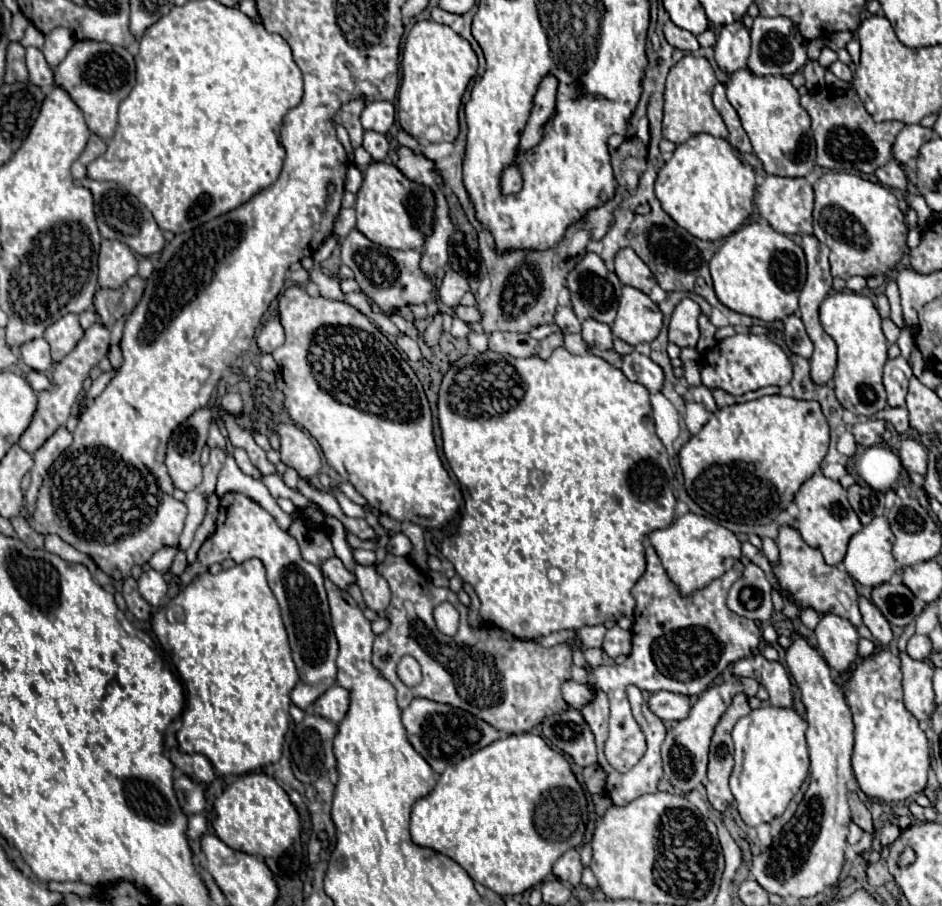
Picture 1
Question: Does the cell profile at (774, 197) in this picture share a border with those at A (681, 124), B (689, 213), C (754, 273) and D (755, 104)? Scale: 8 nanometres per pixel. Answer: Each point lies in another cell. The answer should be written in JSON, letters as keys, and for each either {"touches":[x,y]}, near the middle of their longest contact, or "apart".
{"A":"apart","B":{"touches":[755,198]},"C":{"touches":[777,230]},"D":{"touches":[789,177]}}

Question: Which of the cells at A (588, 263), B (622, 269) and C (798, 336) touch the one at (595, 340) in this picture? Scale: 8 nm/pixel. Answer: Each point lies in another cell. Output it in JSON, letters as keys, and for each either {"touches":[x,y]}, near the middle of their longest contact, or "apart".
{"A":{"touches":[597,321]},"B":"apart","C":"apart"}

